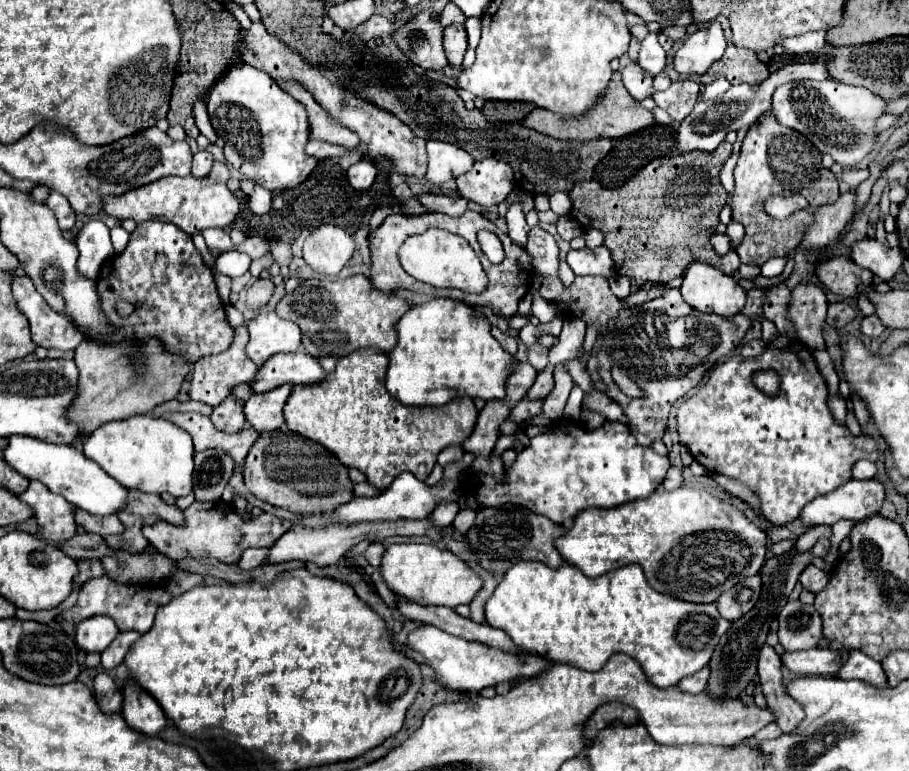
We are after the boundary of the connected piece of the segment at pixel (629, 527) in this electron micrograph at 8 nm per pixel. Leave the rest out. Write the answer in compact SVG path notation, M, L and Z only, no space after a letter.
M657 488L649 498L633 500L617 508L581 510L573 528L555 540L565 562L595 578L627 564L639 564L647 582L661 594L709 604L741 580L759 574L767 538L731 504L721 502L705 490Z

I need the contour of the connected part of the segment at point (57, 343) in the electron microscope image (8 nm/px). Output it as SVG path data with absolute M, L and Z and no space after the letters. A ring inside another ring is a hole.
M13 274L13 298L17 308L31 324L31 338L37 346L43 348L59 348L59 350L75 350L83 338L75 332L75 326L65 316L53 312L43 296L35 292L35 286L27 276Z

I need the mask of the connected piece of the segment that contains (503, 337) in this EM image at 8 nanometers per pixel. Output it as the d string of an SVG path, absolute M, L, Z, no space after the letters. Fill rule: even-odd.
M493 326L493 328L491 328L491 332L493 332L493 336L501 342L501 346L503 346L511 356L515 356L515 352L517 352L517 340L515 340L513 336L509 336L509 334L501 332L497 326Z

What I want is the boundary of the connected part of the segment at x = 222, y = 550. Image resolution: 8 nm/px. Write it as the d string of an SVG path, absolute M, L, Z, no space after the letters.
M193 502L187 510L185 510L185 526L173 526L167 522L155 522L151 526L143 528L143 536L149 540L149 544L165 554L167 558L173 560L181 560L189 556L195 558L217 558L225 564L235 564L241 558L241 552L247 548L263 548L263 546L271 546L283 532L287 532L291 528L289 522L279 520L271 514L261 514L257 518L251 518L249 522L241 520L237 516L237 512L233 510L233 506L223 504L223 502Z

